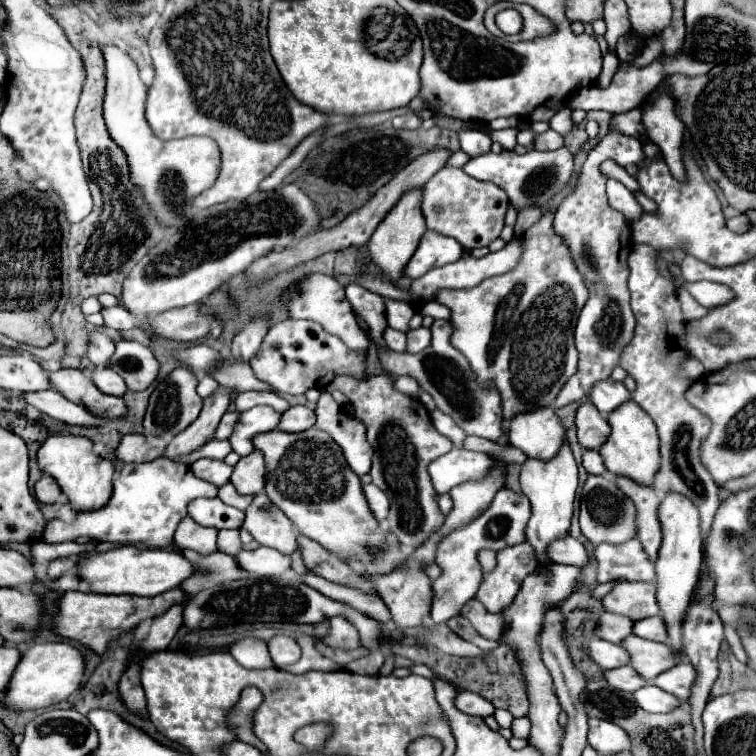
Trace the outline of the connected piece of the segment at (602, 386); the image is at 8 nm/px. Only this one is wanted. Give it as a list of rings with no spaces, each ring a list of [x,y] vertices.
[[[611,378],[603,380],[603,382],[597,382],[591,388],[591,402],[595,404],[595,408],[603,416],[607,416],[609,412],[613,412],[621,404],[625,404],[629,398],[631,398],[631,392],[621,382],[615,382]]]

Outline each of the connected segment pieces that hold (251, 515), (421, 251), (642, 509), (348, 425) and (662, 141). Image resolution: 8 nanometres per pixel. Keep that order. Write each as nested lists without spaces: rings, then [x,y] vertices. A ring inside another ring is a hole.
[[[267,494],[253,498],[251,506],[245,510],[243,528],[261,546],[275,548],[281,554],[297,550],[297,530],[293,522],[267,498]]]
[[[427,230],[421,238],[419,248],[415,250],[413,258],[405,268],[405,276],[419,278],[437,266],[445,266],[449,262],[459,260],[461,256],[463,256],[463,246],[455,238]]]
[[[615,476],[615,482],[619,482],[619,488],[635,502],[637,508],[637,540],[643,542],[647,554],[651,560],[657,558],[659,542],[661,542],[661,530],[657,520],[657,508],[659,508],[659,496],[653,488],[639,486],[637,482],[631,482],[627,478]]]
[[[323,392],[317,402],[317,428],[331,434],[331,438],[341,446],[343,456],[349,468],[363,476],[371,468],[373,450],[365,438],[365,426],[357,418],[351,418],[349,412],[339,406],[329,392]]]
[[[671,96],[657,98],[643,114],[643,126],[649,134],[649,140],[659,146],[663,152],[663,158],[673,174],[675,180],[687,182],[687,172],[681,160],[681,144],[683,144],[683,122],[677,120],[675,114],[675,102],[671,102]]]

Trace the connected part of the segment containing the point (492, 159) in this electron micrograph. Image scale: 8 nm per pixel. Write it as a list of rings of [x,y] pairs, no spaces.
[[[563,146],[553,152],[539,152],[539,150],[527,150],[523,156],[515,154],[513,150],[503,150],[499,154],[487,152],[483,156],[471,158],[463,170],[481,182],[493,182],[505,194],[509,196],[509,202],[513,208],[541,208],[545,210],[551,202],[551,198],[561,192],[573,174],[573,154]]]

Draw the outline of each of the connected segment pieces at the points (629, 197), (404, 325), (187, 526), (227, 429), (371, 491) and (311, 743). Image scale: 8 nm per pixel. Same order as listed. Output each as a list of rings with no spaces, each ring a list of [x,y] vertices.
[[[613,178],[607,180],[607,198],[609,198],[609,206],[613,210],[619,210],[627,218],[627,222],[637,222],[641,218],[643,208],[635,200],[635,194],[627,190],[619,180]]]
[[[385,300],[385,316],[387,316],[387,324],[391,328],[407,332],[409,320],[413,314],[415,314],[415,310],[411,304],[399,302],[399,300]]]
[[[183,518],[175,530],[175,538],[173,542],[185,550],[195,550],[199,554],[211,554],[211,546],[215,548],[217,544],[217,530],[215,528],[207,528],[197,524],[193,518]]]
[[[235,412],[225,414],[225,416],[221,418],[221,422],[219,422],[219,430],[215,432],[215,438],[217,438],[217,440],[225,440],[225,438],[229,438],[231,432],[233,432],[233,428],[235,428],[237,418],[239,418],[239,416],[237,416]]]
[[[367,484],[363,486],[363,492],[365,492],[365,498],[367,498],[367,504],[375,516],[375,520],[385,520],[387,514],[389,514],[389,502],[387,502],[387,496],[383,494],[383,490],[379,490],[375,484]]]
[[[315,724],[315,726],[305,726],[295,732],[295,742],[303,744],[309,750],[319,750],[323,742],[331,736],[331,728],[325,724]]]

